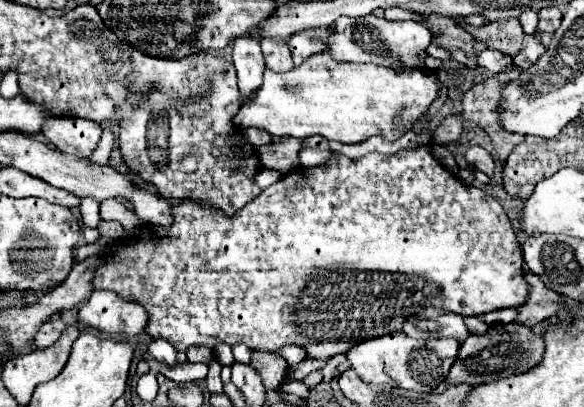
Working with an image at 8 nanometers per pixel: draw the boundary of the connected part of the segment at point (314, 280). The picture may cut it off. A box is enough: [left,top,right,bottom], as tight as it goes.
[93,146,529,360]

